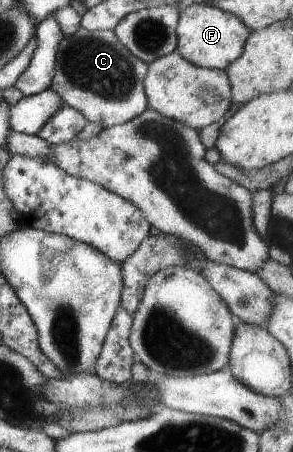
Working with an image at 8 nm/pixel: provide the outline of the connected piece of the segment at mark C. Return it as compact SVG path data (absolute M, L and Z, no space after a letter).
M79 26L75 33L62 35L61 41L57 43L55 69L48 89L55 91L61 97L63 104L79 111L88 122L99 123L102 129L107 129L131 121L148 107L143 83L147 69L148 64L129 53L112 30L87 31Z

